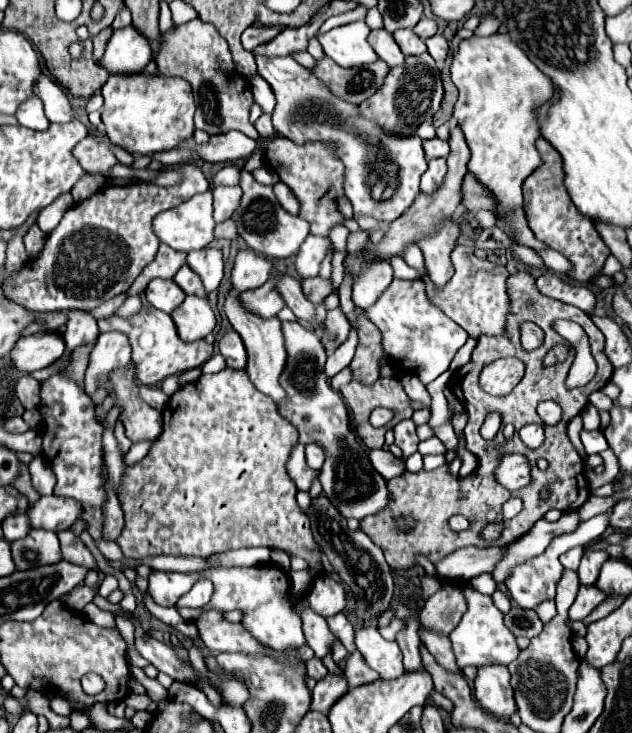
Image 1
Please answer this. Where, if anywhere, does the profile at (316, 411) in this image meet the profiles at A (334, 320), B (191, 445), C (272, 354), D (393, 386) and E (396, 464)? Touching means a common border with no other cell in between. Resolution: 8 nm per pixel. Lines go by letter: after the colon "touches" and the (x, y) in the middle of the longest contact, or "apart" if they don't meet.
A: touches (322, 346)
B: touches (289, 421)
C: touches (286, 392)
D: touches (348, 413)
E: touches (373, 467)

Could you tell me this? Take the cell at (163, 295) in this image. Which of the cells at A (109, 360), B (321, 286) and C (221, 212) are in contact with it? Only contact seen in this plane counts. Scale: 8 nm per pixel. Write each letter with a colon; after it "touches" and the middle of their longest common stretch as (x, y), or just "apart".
A: apart
B: apart
C: apart

